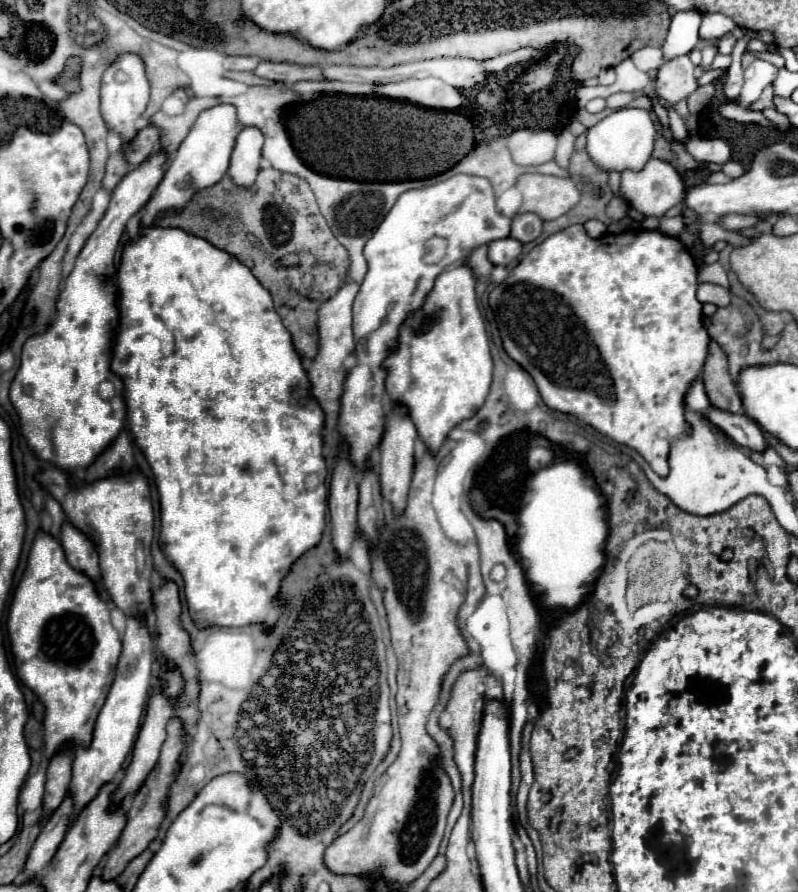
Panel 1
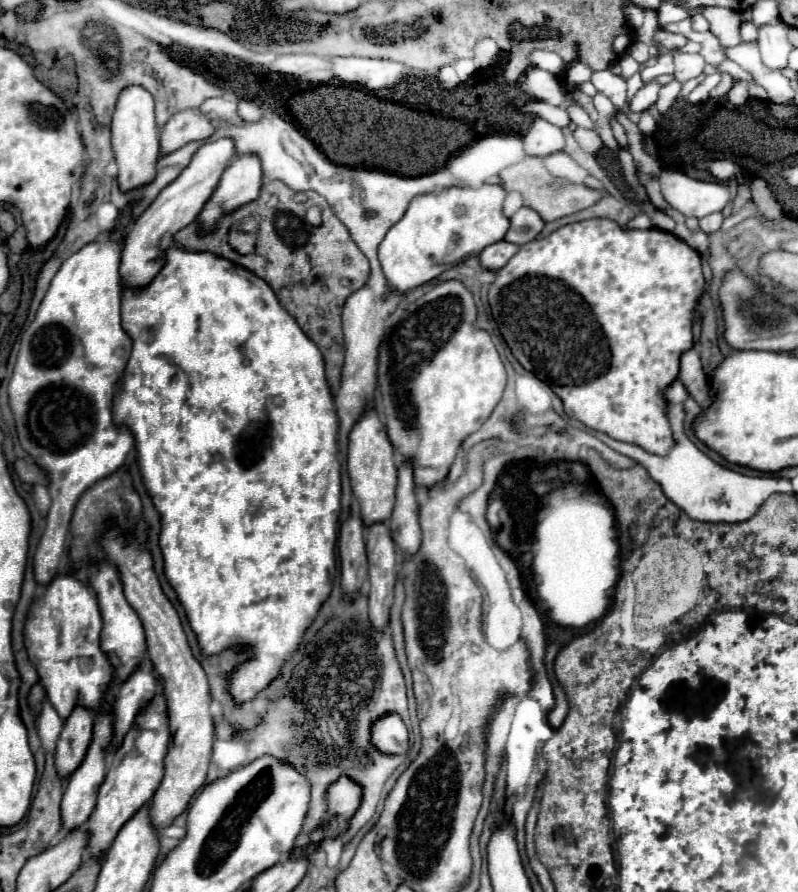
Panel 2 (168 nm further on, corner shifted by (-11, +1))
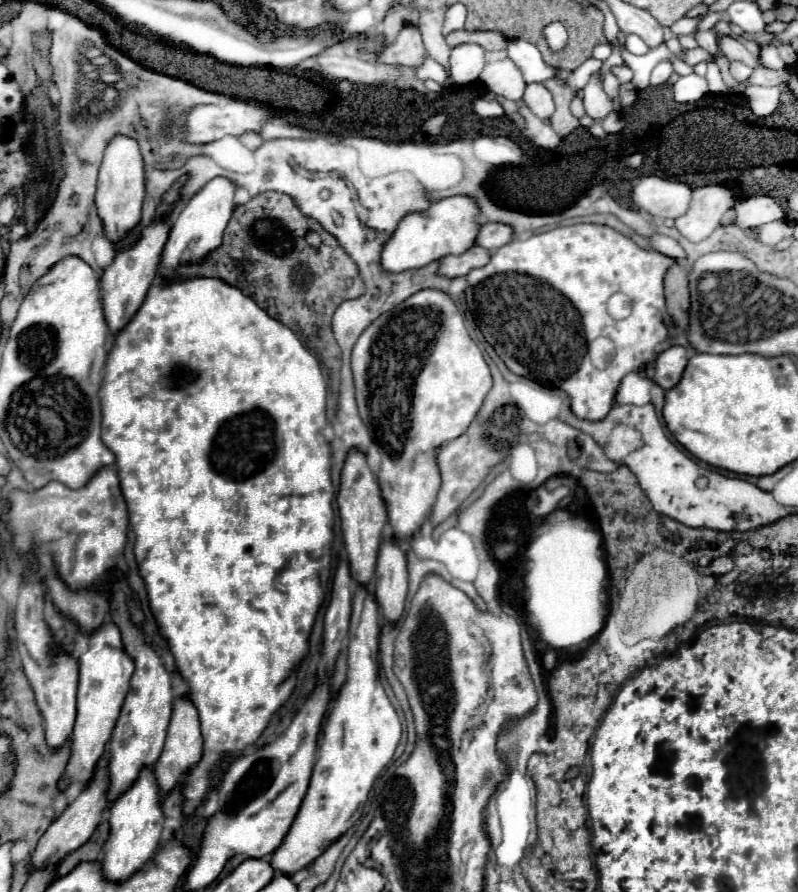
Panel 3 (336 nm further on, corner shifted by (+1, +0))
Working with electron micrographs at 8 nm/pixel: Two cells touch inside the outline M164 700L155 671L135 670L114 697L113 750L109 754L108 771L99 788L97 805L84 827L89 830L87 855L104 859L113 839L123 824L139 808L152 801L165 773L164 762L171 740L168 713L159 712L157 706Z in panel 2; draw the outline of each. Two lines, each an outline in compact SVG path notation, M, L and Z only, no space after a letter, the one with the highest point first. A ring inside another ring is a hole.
M137 669L123 683L114 697L113 747L120 745L137 713L158 692L160 684L155 671L144 672Z
M158 692L153 695L153 699L137 713L133 725L120 745L115 746L109 754L108 771L99 788L97 805L84 825L92 835L87 855L103 860L123 824L132 818L139 808L152 801L157 787L161 784L165 773L164 762L171 740L168 713L157 710L162 700L164 700L164 693Z

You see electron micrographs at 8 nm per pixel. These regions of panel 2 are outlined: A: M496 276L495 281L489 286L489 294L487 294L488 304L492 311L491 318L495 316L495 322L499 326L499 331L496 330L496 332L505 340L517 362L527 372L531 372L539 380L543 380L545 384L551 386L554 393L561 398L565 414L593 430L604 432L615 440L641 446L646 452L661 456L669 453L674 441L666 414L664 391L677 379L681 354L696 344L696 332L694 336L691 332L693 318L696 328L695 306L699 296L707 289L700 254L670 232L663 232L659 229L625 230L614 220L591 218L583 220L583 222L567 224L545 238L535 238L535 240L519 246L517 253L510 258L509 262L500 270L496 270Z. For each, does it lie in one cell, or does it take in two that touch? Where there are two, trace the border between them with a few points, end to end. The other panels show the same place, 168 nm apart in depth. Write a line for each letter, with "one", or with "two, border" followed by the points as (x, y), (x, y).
A: one

